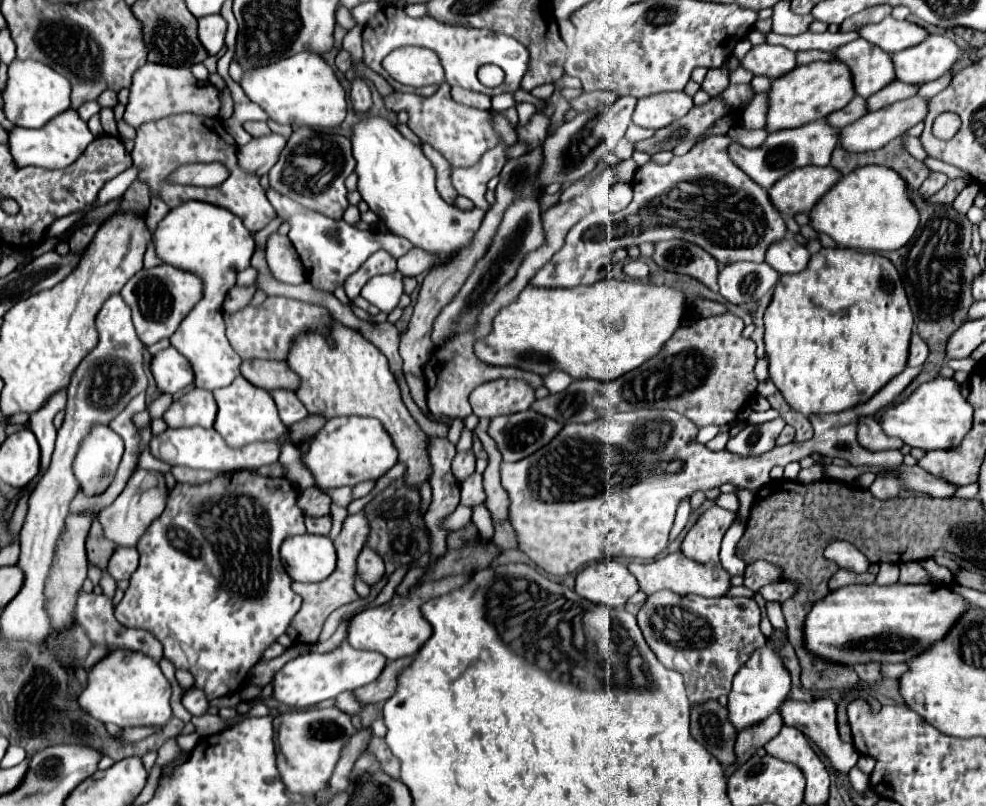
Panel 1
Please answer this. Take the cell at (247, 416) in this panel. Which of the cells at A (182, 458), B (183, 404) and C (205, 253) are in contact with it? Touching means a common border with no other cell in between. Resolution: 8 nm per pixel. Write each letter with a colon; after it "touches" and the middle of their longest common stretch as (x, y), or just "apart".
A: touches (242, 446)
B: touches (216, 408)
C: touches (228, 384)

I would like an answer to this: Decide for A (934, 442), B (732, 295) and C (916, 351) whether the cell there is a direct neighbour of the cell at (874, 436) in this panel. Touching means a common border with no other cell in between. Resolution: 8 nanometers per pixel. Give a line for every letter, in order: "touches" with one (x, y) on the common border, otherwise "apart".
A: touches (887, 435)
B: apart
C: apart

